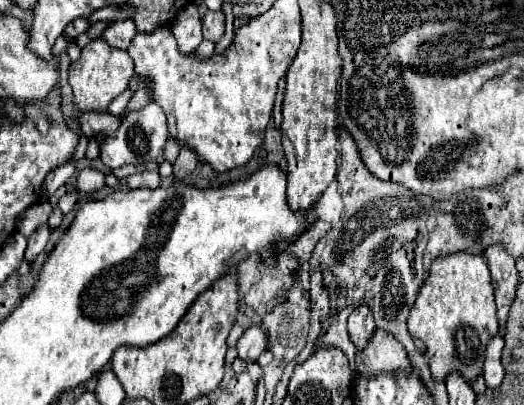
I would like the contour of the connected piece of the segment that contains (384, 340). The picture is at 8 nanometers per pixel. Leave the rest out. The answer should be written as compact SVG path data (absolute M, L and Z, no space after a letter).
M376 329L372 345L364 353L356 353L356 369L362 377L374 377L378 373L408 373L410 361L404 347L382 329Z

